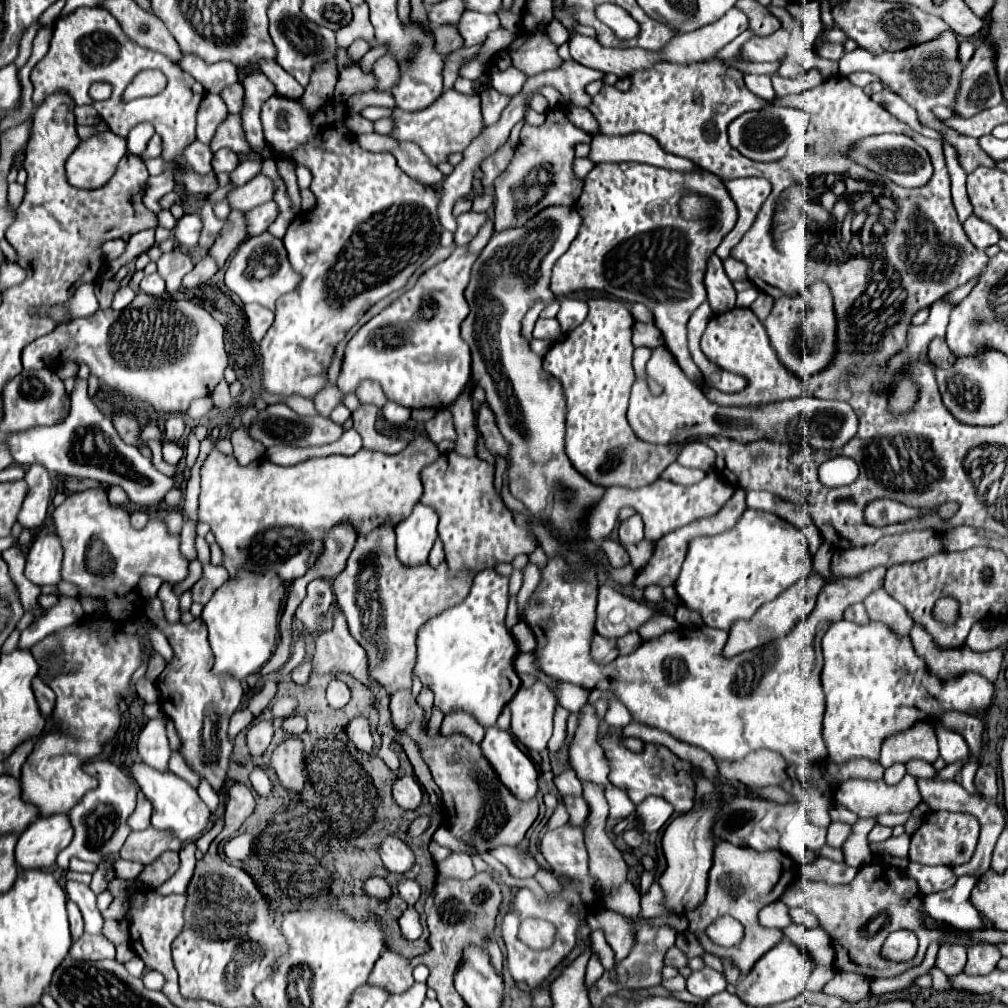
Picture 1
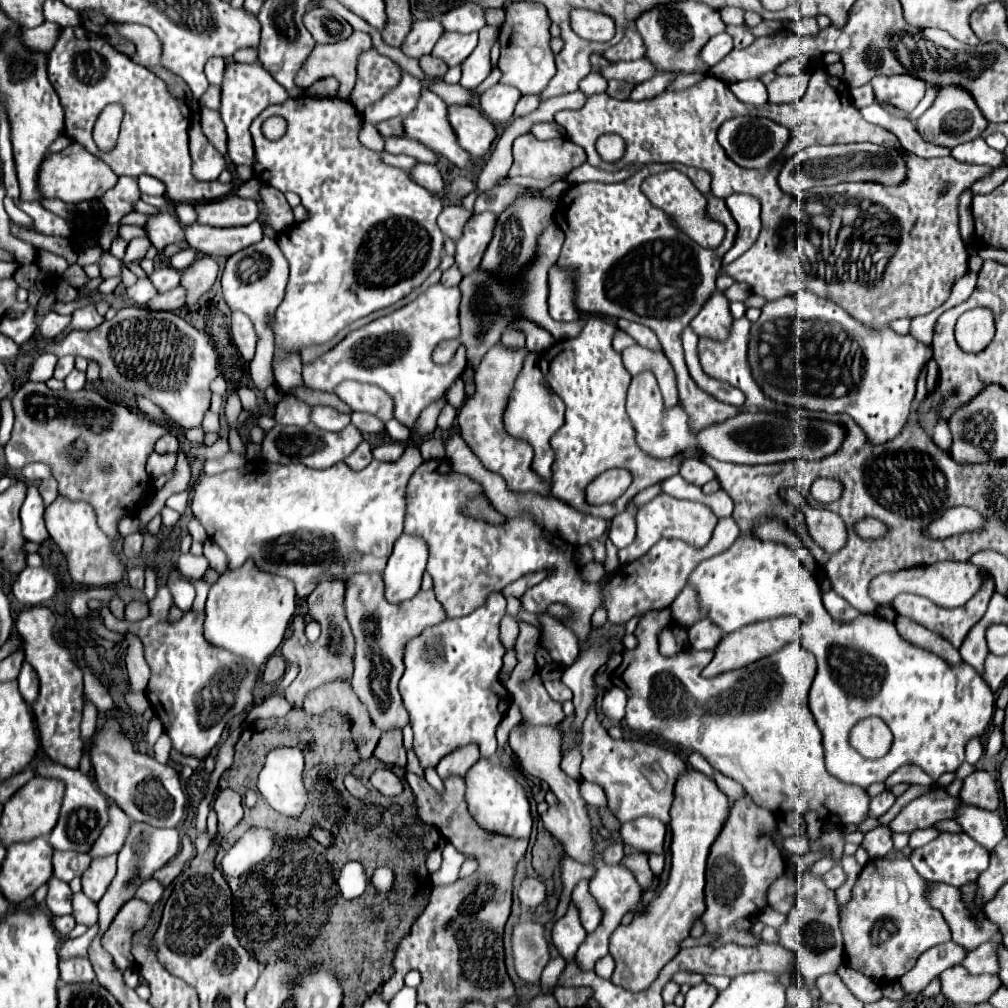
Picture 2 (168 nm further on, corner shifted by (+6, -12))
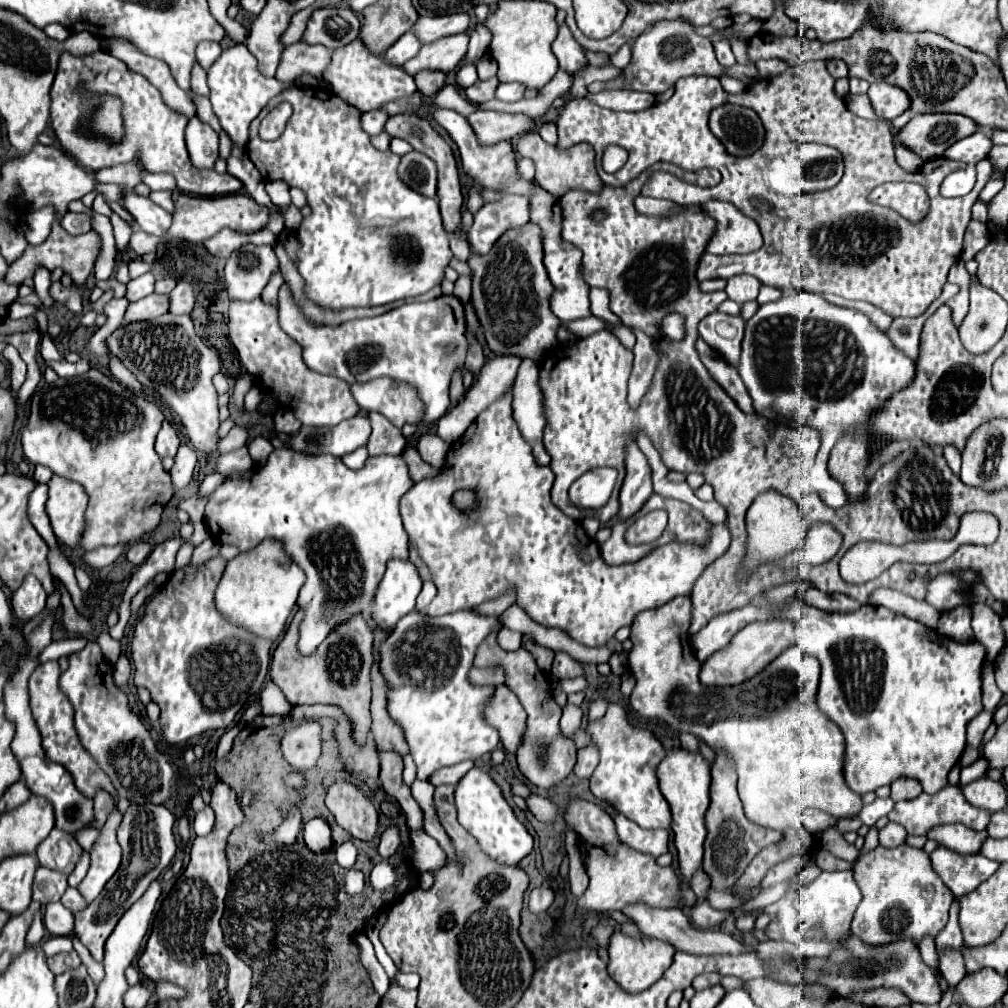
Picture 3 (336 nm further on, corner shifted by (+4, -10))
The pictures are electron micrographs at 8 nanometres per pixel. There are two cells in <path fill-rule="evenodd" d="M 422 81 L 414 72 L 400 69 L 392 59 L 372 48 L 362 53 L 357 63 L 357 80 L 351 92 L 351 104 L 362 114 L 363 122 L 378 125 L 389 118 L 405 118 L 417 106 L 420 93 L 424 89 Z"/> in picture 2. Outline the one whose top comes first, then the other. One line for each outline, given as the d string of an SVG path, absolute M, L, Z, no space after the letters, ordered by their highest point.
M372 48L362 53L357 63L357 80L351 92L351 104L358 113L380 100L382 95L397 86L400 66Z
M401 69L397 86L387 90L380 100L369 104L363 110L363 122L378 125L389 118L405 118L416 108L420 93L424 89L422 85L414 72Z

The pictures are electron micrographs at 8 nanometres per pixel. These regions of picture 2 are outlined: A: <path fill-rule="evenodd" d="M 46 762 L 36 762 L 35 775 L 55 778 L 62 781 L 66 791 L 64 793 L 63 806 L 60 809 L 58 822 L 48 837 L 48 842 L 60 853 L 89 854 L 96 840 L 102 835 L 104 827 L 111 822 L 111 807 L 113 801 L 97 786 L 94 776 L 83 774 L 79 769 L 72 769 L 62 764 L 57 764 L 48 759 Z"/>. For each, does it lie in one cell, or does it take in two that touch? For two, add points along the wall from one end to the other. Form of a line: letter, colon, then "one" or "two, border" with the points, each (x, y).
A: one

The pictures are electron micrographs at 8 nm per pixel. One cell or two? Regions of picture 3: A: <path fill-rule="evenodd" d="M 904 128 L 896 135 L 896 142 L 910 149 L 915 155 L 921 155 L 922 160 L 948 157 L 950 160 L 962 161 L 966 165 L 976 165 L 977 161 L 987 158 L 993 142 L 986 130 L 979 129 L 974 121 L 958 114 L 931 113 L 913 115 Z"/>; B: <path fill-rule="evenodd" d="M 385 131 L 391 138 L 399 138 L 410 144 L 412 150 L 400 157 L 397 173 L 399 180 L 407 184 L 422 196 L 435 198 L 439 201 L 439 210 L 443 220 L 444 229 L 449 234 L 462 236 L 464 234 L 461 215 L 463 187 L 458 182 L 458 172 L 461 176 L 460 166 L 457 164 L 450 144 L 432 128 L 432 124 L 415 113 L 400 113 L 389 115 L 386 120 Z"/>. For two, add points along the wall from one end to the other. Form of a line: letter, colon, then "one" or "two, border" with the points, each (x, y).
A: two, border (978, 129), (954, 141), (942, 153), (943, 156)
B: two, border (412, 149), (423, 153), (433, 162), (436, 171), (437, 198)

